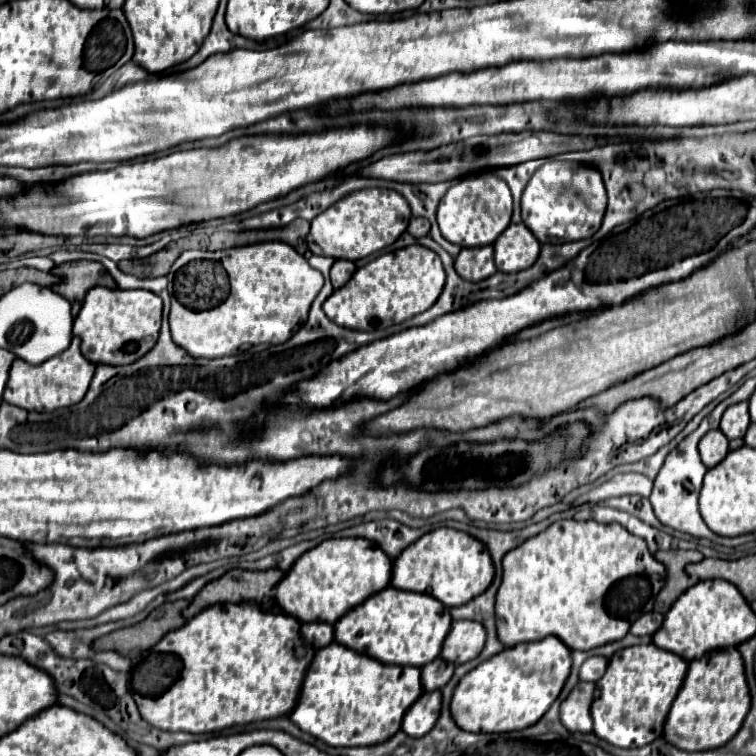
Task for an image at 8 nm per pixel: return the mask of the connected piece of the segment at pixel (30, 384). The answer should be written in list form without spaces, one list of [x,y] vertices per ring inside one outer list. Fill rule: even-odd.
[[[73,337],[67,351],[55,355],[47,363],[41,365],[29,365],[23,359],[15,359],[9,371],[9,381],[5,387],[3,399],[11,405],[23,407],[27,411],[55,411],[61,407],[71,407],[83,399],[83,395],[89,389],[89,383],[95,373],[95,365],[87,361],[79,351],[81,339]]]

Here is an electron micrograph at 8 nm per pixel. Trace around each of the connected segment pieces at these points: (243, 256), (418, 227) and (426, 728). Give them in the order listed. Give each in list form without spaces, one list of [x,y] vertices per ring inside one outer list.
[[[281,241],[253,243],[211,253],[221,261],[229,275],[231,293],[213,309],[193,311],[171,299],[169,325],[173,341],[191,357],[227,357],[243,351],[263,351],[271,345],[285,343],[307,321],[311,303],[323,287],[323,275],[315,271],[305,257]]]
[[[413,217],[411,221],[409,221],[409,229],[407,229],[415,239],[419,239],[419,237],[425,237],[427,233],[429,233],[429,223],[427,223],[427,219],[423,219],[423,217]]]
[[[425,691],[419,701],[413,703],[411,711],[407,711],[401,729],[411,737],[427,735],[441,715],[441,701],[441,691]]]

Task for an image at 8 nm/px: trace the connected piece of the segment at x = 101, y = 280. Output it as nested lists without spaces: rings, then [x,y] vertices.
[[[69,261],[53,267],[51,273],[61,279],[51,289],[63,295],[73,305],[73,315],[79,313],[89,289],[97,285],[113,285],[113,277],[107,273],[107,269],[95,261]]]

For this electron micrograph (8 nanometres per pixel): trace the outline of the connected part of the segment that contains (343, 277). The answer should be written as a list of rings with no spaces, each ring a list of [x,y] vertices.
[[[345,259],[335,261],[335,265],[331,267],[331,283],[333,283],[333,287],[335,289],[343,287],[351,279],[353,273],[355,273],[355,263],[353,261],[345,261]]]

